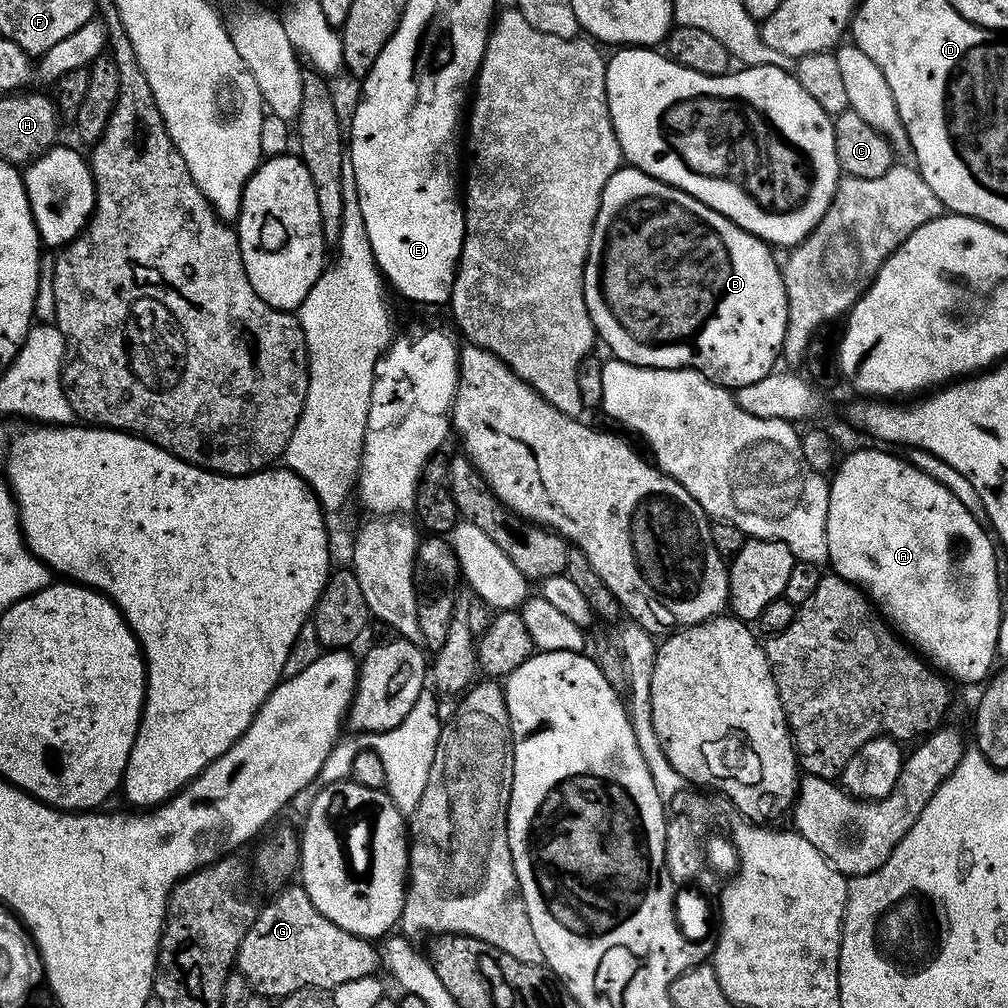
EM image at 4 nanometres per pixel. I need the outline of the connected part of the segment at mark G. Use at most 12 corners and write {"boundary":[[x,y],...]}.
{"boundary":[[302,886],[246,930],[235,971],[283,998],[373,975],[371,939],[334,926]]}

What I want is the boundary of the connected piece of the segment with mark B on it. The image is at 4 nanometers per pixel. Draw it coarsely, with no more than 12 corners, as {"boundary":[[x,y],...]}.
{"boundary":[[622,166],[584,267],[615,359],[735,390],[788,321],[773,249]]}

